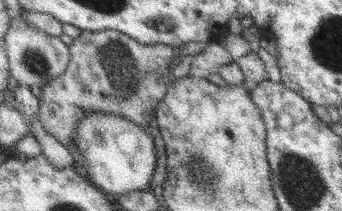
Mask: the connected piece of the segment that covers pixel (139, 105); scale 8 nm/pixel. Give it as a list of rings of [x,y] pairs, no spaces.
[[[80,30],[68,45],[69,59],[61,75],[40,87],[38,121],[41,129],[62,143],[79,165],[74,148],[74,129],[85,112],[117,114],[141,126],[151,137],[148,127],[150,111],[163,97],[167,86],[177,80],[171,74],[171,58],[177,48],[168,45],[141,45],[113,30]]]

